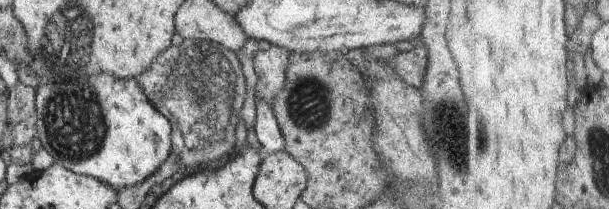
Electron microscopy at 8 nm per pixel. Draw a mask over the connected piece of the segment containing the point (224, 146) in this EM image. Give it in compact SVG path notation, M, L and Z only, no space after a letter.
M185 39L179 46L163 50L136 80L158 112L170 121L172 153L179 156L179 168L205 165L217 169L231 158L235 128L246 94L240 60L232 49L216 41Z

